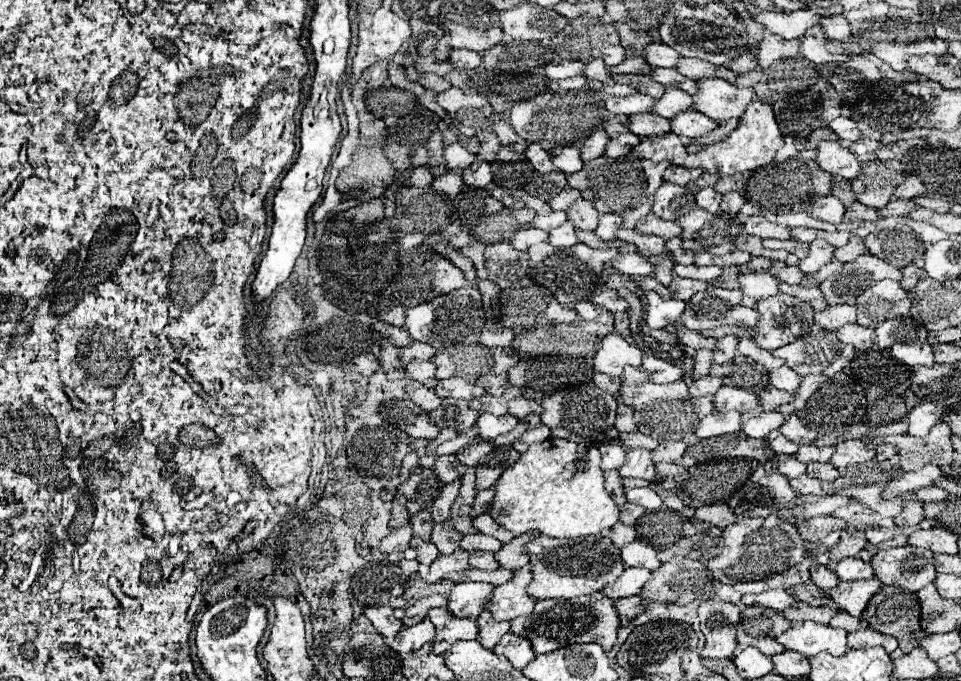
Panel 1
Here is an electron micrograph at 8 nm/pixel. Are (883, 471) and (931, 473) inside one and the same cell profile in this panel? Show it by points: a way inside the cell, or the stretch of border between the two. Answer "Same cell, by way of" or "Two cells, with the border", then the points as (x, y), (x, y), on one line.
Two cells, with the border (899, 499), (886, 499), (886, 497), (884, 497), (884, 491), (887, 489), (889, 482), (894, 477), (896, 477), (896, 475), (903, 475), (905, 472)

